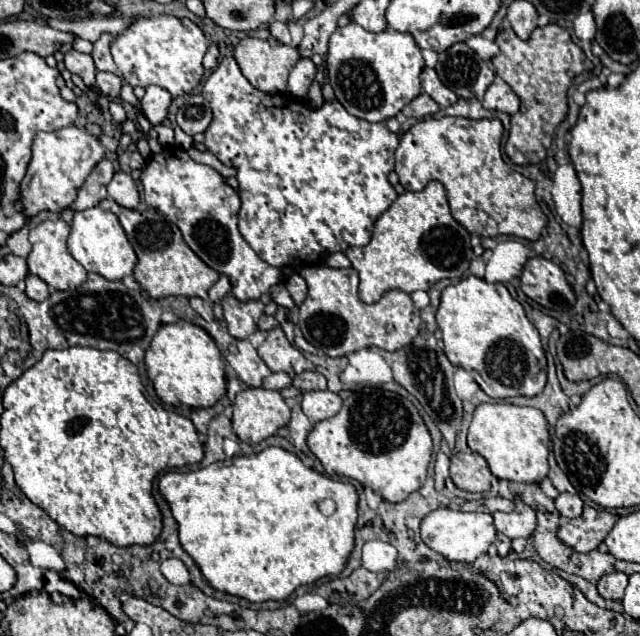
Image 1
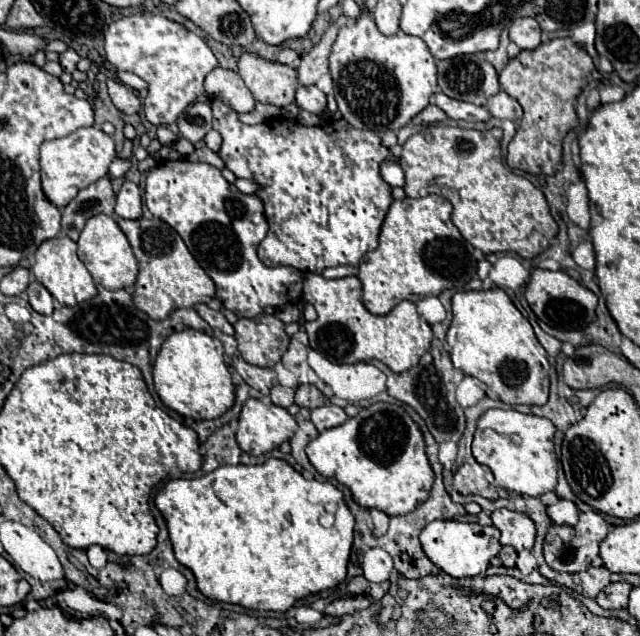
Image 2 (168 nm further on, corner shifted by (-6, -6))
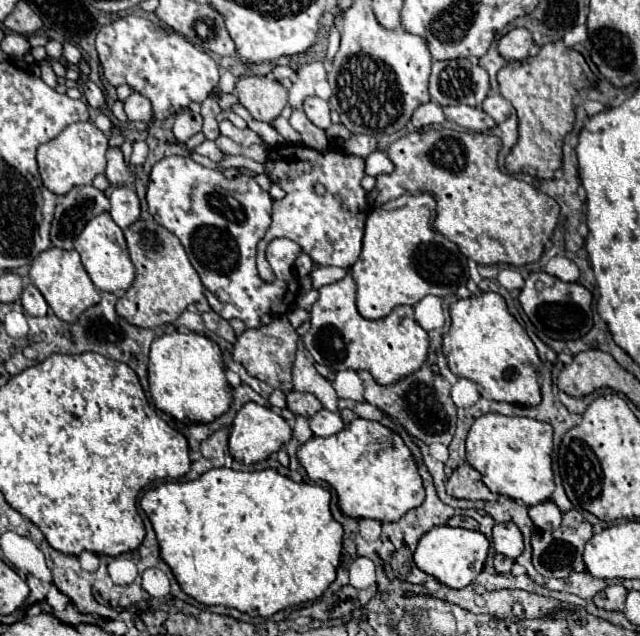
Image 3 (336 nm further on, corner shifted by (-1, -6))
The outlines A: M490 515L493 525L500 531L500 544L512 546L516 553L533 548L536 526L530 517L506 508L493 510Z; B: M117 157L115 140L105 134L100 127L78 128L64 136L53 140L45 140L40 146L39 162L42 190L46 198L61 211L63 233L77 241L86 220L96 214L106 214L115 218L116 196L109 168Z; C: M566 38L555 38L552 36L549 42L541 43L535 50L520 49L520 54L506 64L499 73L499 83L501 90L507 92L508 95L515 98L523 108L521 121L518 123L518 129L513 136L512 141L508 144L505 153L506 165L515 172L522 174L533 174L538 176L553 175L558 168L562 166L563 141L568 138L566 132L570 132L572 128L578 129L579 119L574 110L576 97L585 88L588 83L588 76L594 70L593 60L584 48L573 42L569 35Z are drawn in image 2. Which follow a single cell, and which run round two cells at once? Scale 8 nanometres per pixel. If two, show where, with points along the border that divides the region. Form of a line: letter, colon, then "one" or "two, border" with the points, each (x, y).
A: one
B: two, border (108, 175), (106, 174), (84, 187), (60, 210)
C: one

